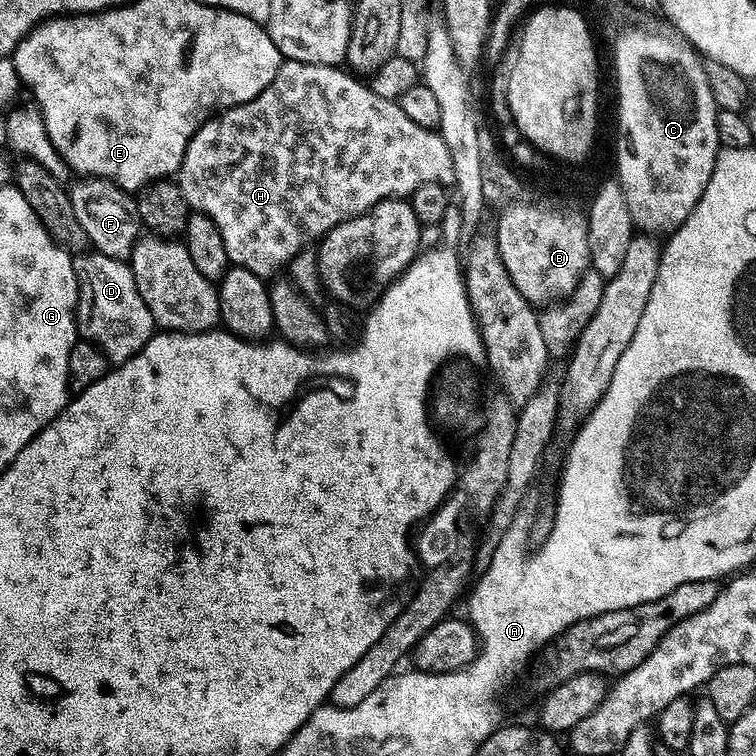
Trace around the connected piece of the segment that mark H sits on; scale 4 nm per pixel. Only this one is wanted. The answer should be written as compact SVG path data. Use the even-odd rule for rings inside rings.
M284 60L274 82L270 82L270 86L266 86L266 90L262 90L258 98L224 109L211 120L207 120L194 134L194 138L190 138L178 173L182 198L186 198L192 212L204 212L214 222L214 226L218 226L218 234L222 234L222 242L226 242L226 254L235 267L250 270L261 278L275 277L279 268L280 271L287 269L289 262L301 250L315 245L331 228L370 211L378 202L411 197L412 192L418 190L418 186L426 186L426 182L455 185L450 150L446 148L446 142L440 137L439 131L418 126L418 122L410 122L410 118L402 114L397 101L378 98L371 86L360 80L363 79L335 64L307 64L297 60Z

